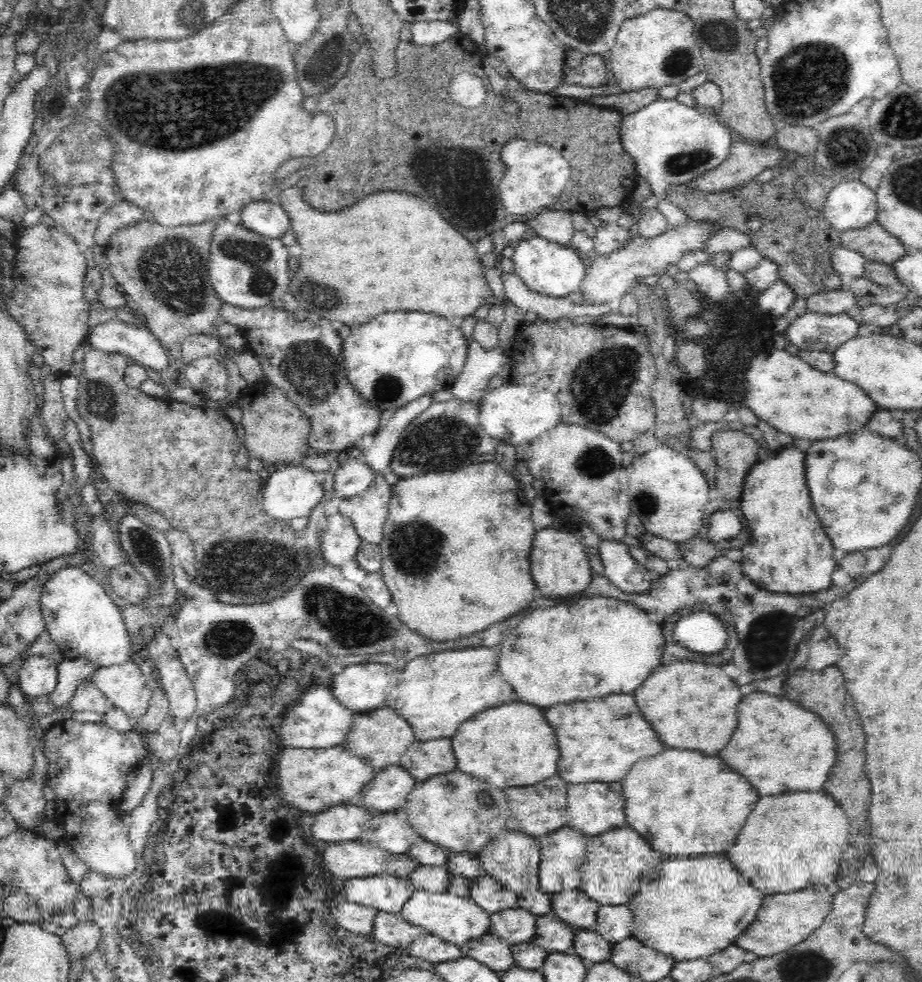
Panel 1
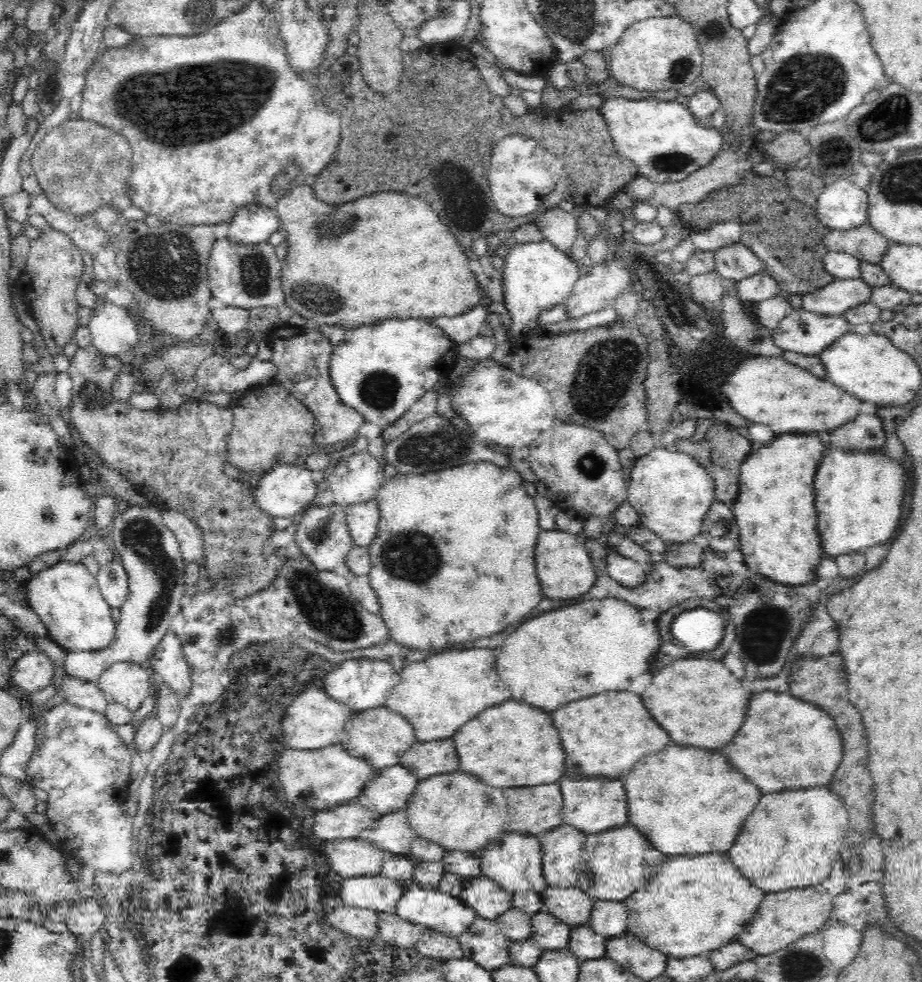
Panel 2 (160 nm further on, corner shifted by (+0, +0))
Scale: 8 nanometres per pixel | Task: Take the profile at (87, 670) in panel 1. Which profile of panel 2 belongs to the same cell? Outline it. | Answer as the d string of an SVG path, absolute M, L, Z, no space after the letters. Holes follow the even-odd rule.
M139 506L122 507L121 513L108 529L109 541L122 561L130 588L126 602L120 607L116 642L100 651L67 652L63 668L70 678L98 684L100 675L115 662L144 663L161 638L168 632L172 616L181 610L184 598L184 570L187 563L182 556L174 533L163 522L161 509Z

